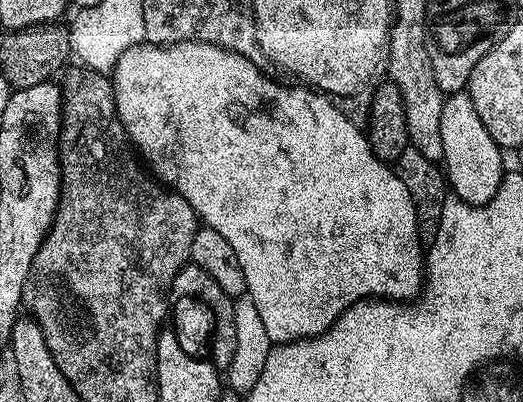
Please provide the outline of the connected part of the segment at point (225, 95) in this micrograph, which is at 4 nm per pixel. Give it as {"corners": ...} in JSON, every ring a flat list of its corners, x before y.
{"corners":[[197,40,165,45,133,45,118,58,114,66,117,116,125,125,128,140,138,150,147,168,165,186,181,193,186,203,190,203,197,218,207,228,218,231,218,235,222,235,222,239,226,239,226,243,234,247,234,255,238,255,238,263,242,263,246,275,247,296,254,299,258,315,262,315,266,335,273,343,300,343,305,339,316,339,331,329,342,313,352,305,361,304,365,299,397,297,404,301,407,297,414,296,419,291,420,284,424,285,426,281,426,257,422,252,414,203,399,172,393,171,376,156,367,136,362,129,360,133,356,126,359,124,345,115,343,108,337,107,327,96,316,95,312,101,314,93,311,88,290,89,286,85,275,85,270,78,260,74,260,69,254,62,247,61,247,56,228,49,227,53,219,48,222,48,219,44]]}

